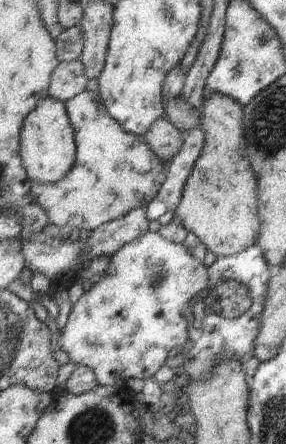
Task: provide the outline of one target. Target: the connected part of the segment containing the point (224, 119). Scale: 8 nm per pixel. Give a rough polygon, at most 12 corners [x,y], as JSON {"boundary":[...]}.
{"boundary":[[205,97],[177,215],[210,252],[258,244],[245,107]]}

